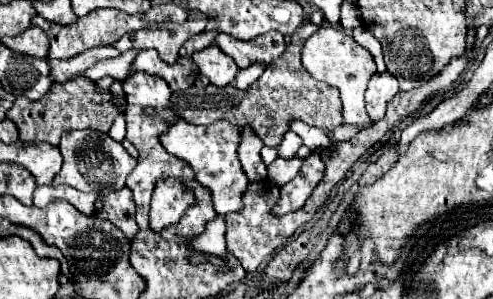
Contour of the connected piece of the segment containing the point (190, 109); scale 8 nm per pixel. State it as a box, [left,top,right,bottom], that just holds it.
[171,33,343,181]

